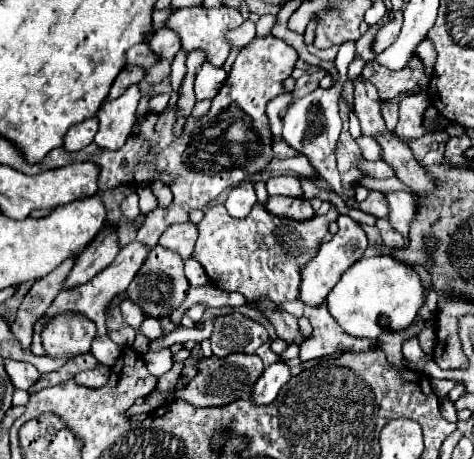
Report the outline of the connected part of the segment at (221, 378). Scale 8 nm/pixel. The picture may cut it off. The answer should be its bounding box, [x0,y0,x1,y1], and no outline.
[173,354,263,408]

